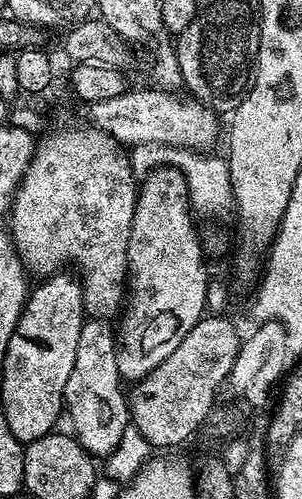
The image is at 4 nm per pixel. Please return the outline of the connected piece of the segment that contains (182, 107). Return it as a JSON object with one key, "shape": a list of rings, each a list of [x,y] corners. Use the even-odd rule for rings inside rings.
{"shape":[[[148,86],[127,90],[115,98],[101,100],[88,109],[92,127],[102,128],[111,134],[122,146],[135,144],[166,144],[172,148],[188,148],[190,150],[209,150],[217,140],[217,131],[222,131],[218,113],[208,105],[194,100],[188,95],[177,96],[176,91]]]}

